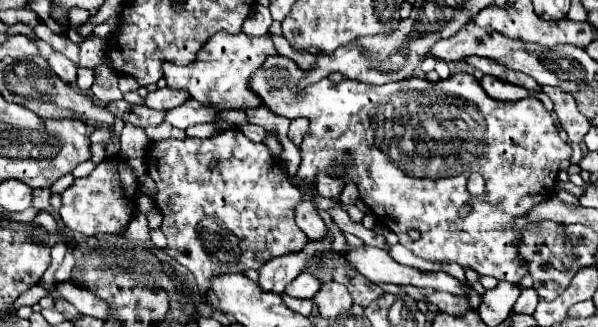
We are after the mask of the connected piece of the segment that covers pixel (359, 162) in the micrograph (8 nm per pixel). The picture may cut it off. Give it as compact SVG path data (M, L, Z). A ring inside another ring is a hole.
M269 56L265 68L251 80L251 88L263 98L263 104L271 112L285 118L305 116L311 122L309 144L301 146L303 162L297 176L315 184L317 174L329 174L335 168L337 178L353 182L359 190L359 198L371 208L371 212L399 236L399 244L409 248L415 256L431 262L457 262L463 268L473 268L477 274L489 274L497 280L517 284L525 274L525 266L517 256L517 240L521 232L511 232L509 224L515 216L525 216L533 204L553 196L557 186L559 162L569 160L573 150L569 142L563 142L557 134L551 114L543 108L535 96L521 98L517 102L499 102L485 94L473 74L451 74L447 80L429 82L425 78L407 78L401 82L389 82L373 86L365 82L341 80L339 84L329 78L311 84L305 92L297 92L297 80L301 80L301 68L285 56ZM351 156L353 164L345 168L345 158ZM471 172L479 172L485 178L487 190L473 198L467 192L467 180ZM471 204L473 212L467 218L459 216L459 208Z

